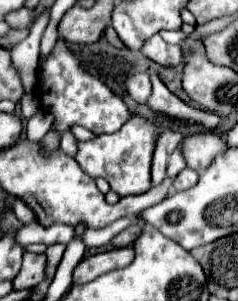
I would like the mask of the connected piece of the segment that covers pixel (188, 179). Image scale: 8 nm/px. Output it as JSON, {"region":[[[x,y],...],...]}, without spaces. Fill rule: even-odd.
{"region":[[[184,168],[176,178],[174,178],[174,188],[176,190],[186,190],[190,186],[194,186],[198,182],[198,172],[196,170],[190,170],[190,168]]]}

